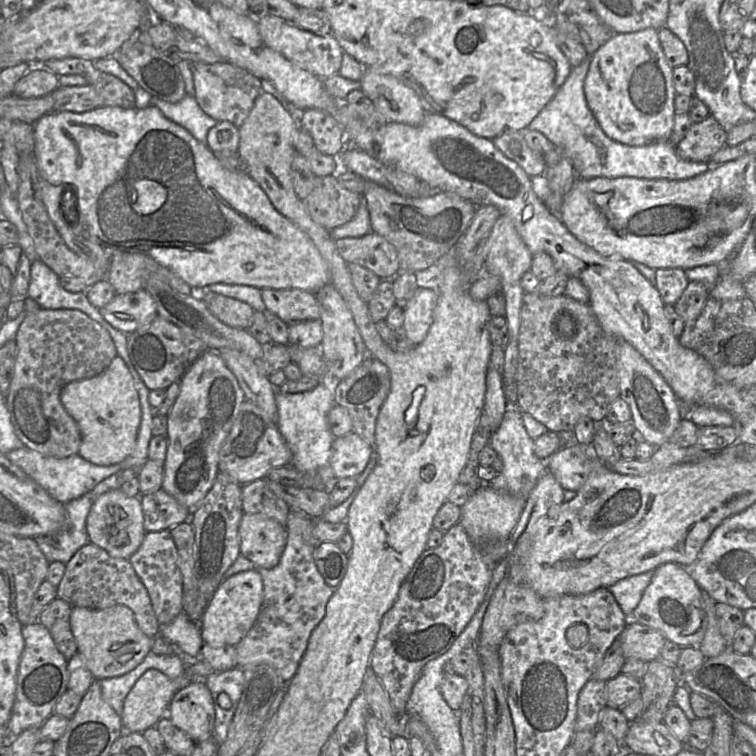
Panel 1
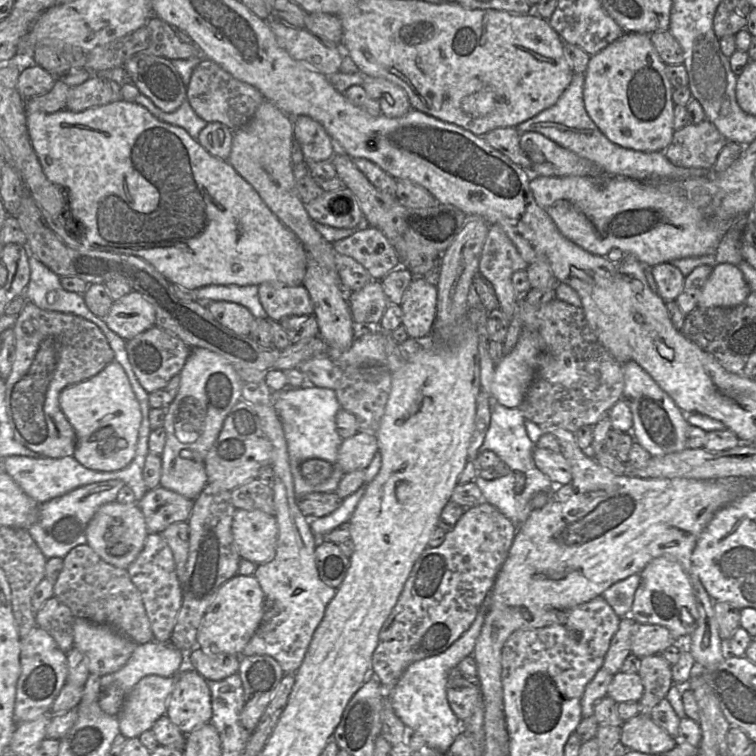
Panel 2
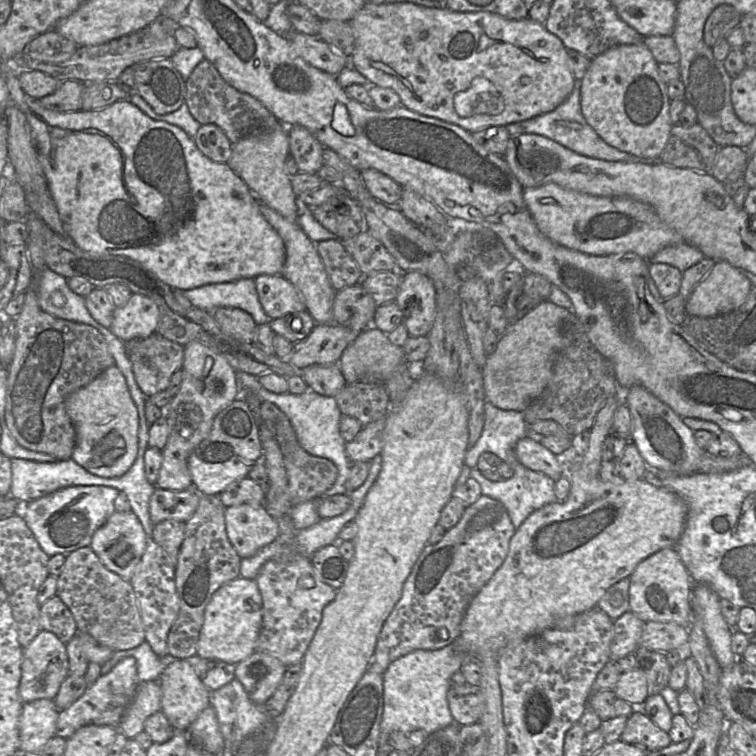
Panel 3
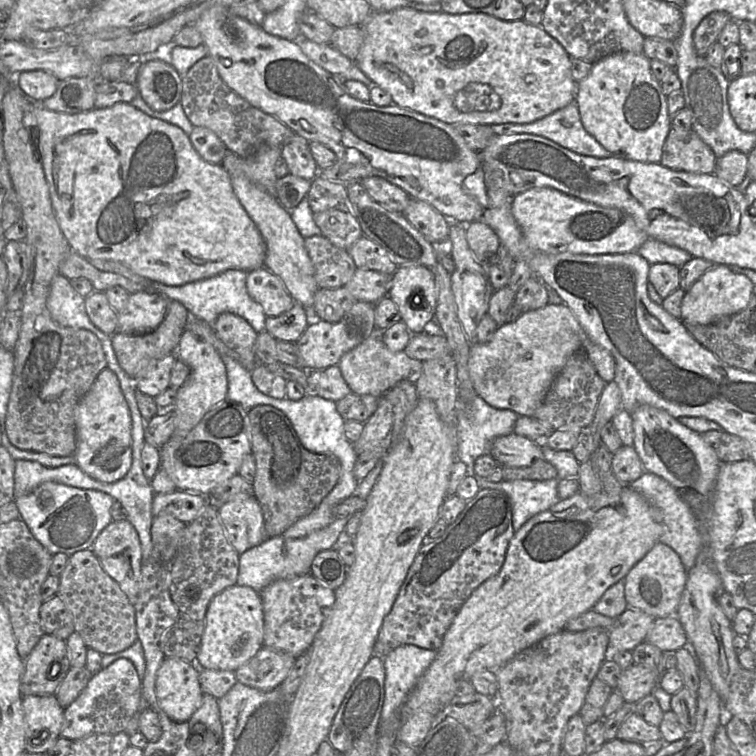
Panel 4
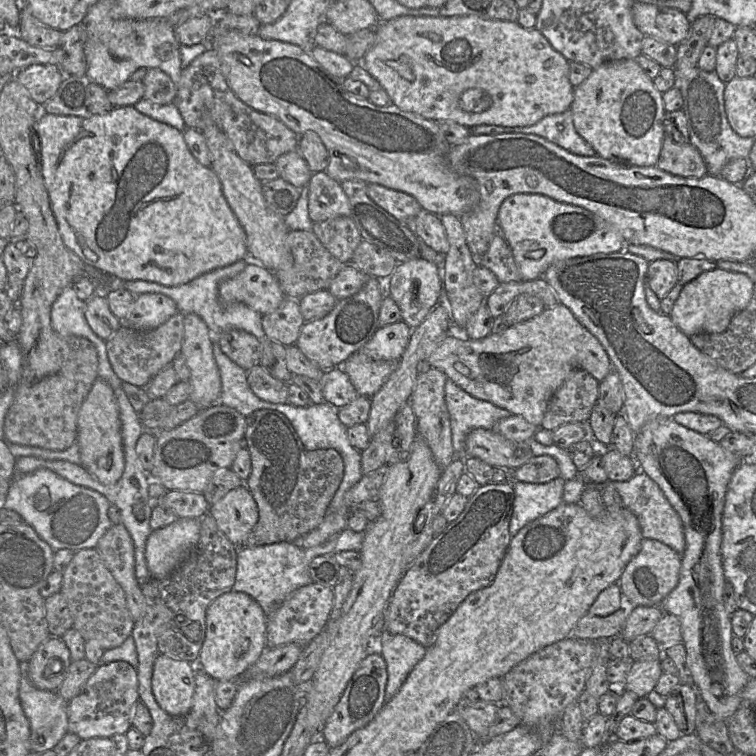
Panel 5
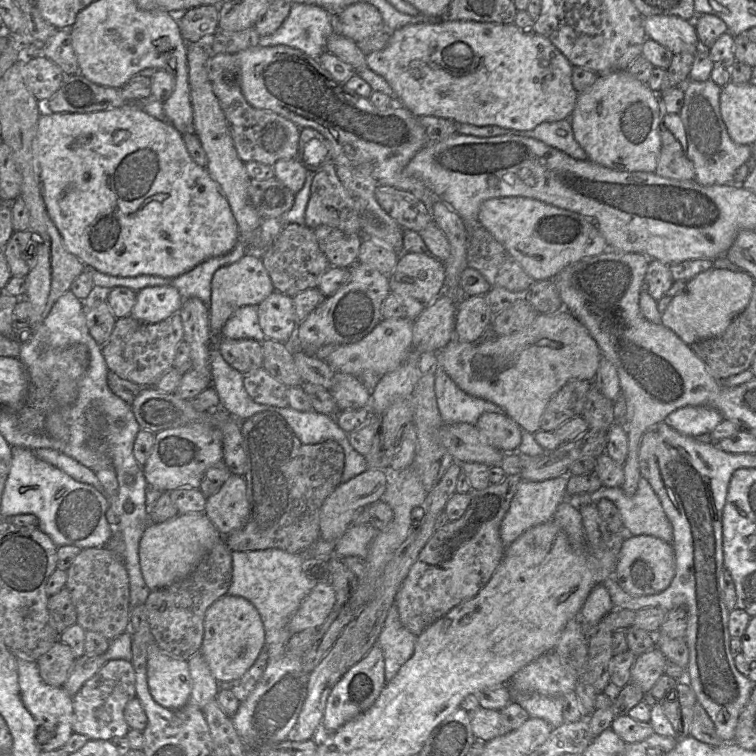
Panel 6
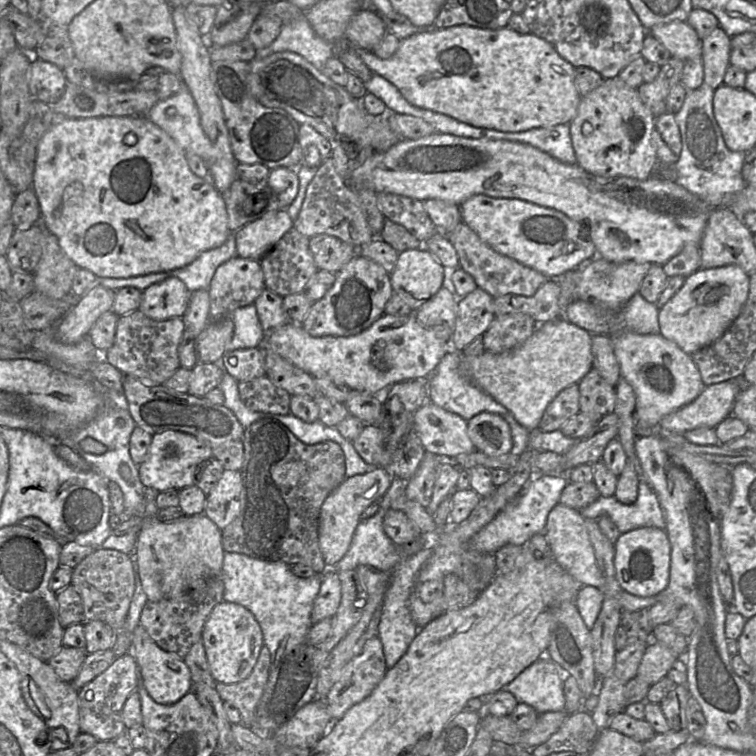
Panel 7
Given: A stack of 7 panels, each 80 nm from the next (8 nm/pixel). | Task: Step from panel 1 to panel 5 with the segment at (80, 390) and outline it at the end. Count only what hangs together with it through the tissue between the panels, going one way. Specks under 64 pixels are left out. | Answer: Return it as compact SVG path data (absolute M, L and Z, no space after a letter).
M100 377L96 378L80 407L77 419L77 443L81 465L100 483L114 485L120 480L124 472L125 457L119 407L112 387Z

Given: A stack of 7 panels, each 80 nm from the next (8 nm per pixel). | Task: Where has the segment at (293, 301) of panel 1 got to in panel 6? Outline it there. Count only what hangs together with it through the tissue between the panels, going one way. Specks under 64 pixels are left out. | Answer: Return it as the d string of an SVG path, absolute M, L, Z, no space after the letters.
M247 253L235 263L217 269L212 278L209 306L212 336L221 336L222 327L238 308L246 305L258 306L274 291L271 278L258 254Z

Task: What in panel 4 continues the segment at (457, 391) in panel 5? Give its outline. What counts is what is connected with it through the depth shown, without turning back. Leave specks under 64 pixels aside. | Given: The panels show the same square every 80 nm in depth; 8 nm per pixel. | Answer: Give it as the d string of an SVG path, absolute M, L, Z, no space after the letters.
M476 395L469 403L460 403L460 398L457 399L456 407L456 435L457 435L457 452L456 460L465 463L471 470L475 460L483 455L490 455L493 441L501 436L512 434L515 423L519 415L508 409L498 409L489 405L485 400Z

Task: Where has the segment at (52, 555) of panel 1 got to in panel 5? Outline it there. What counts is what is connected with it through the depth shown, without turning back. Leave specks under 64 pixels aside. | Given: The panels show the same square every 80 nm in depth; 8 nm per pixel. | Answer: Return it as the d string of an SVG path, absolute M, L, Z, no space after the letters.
M41 468L26 475L15 476L12 479L4 508L17 512L23 521L31 525L36 533L54 550L78 551L95 548L99 539L113 525L107 515L110 505L107 498L99 492L73 484L53 471Z

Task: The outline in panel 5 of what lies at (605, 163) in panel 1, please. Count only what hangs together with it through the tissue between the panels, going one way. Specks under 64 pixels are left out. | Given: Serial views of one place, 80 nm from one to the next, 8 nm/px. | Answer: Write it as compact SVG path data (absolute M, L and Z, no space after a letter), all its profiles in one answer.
M571 108L544 117L534 125L524 127L507 127L498 125L477 125L469 127L472 134L497 135L507 133L523 133L541 136L578 156L595 156L594 148L576 131Z

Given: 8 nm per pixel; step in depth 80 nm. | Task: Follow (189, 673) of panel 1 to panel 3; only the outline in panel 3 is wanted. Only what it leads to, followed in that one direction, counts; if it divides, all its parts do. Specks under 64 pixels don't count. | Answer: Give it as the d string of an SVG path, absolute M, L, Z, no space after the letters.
M146 681L138 685L135 696L127 707L118 731L128 739L143 732L145 720L161 710L161 688L158 681Z

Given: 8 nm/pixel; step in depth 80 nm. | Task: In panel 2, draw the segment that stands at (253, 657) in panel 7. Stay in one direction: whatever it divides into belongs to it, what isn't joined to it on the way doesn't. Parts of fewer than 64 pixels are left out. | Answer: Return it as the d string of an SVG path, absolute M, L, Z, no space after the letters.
M235 575L218 589L205 611L197 633L197 646L206 654L241 655L258 629L264 613L264 594L254 575Z

